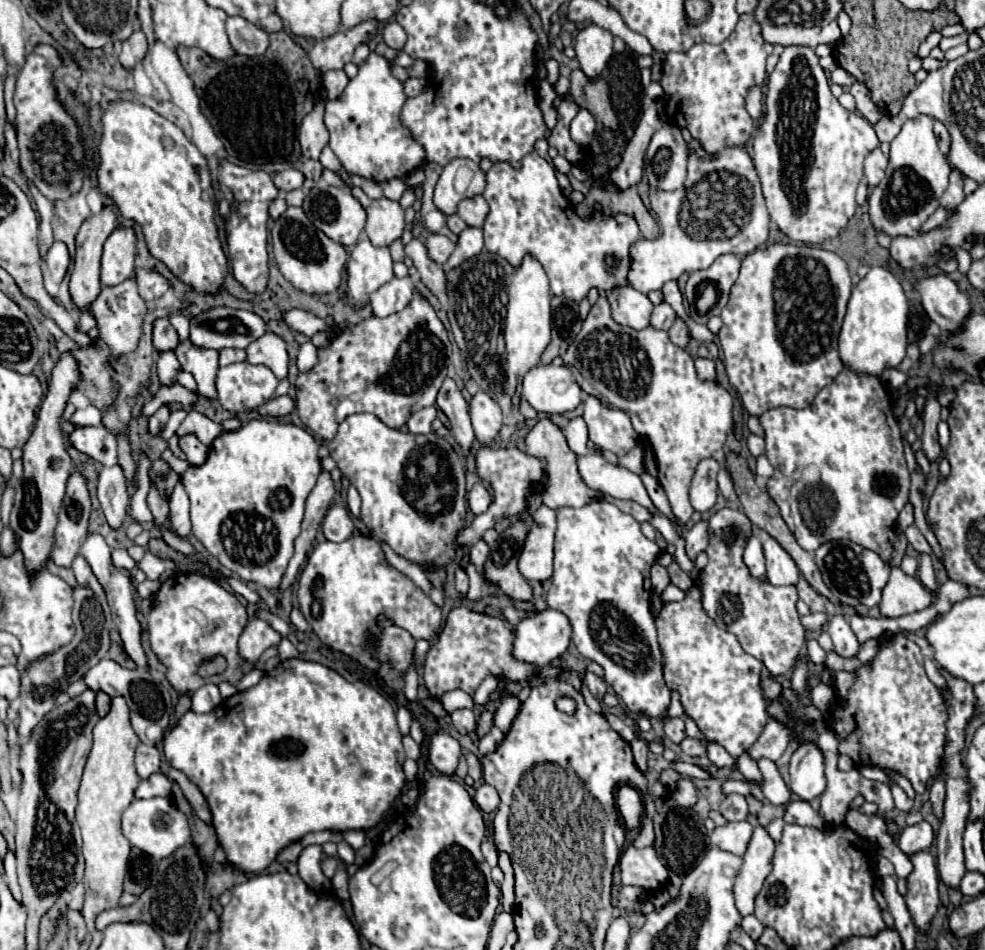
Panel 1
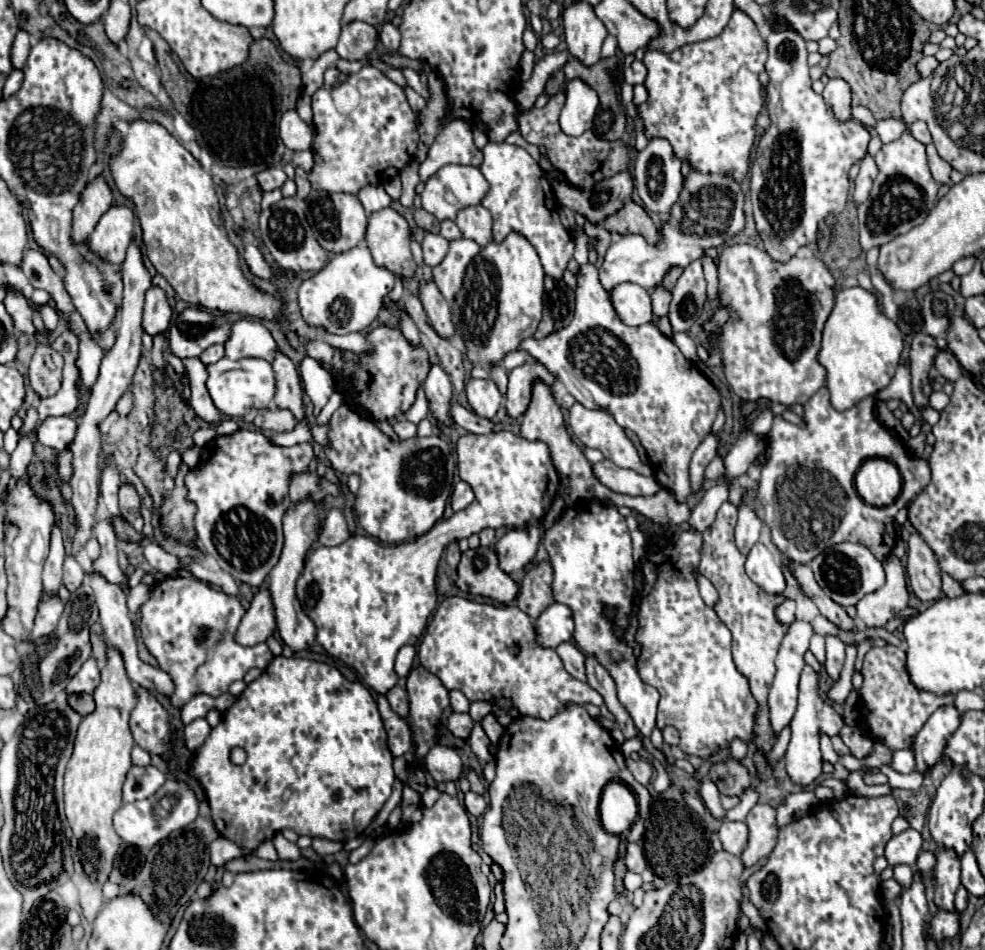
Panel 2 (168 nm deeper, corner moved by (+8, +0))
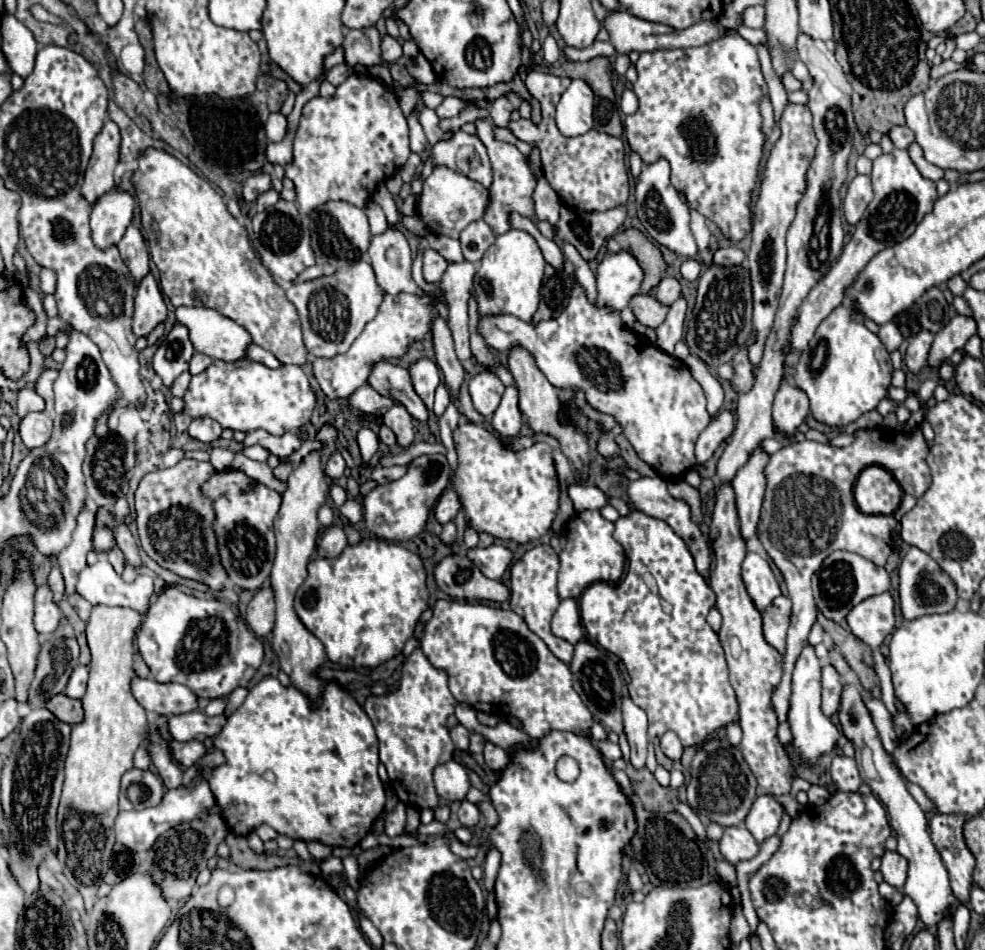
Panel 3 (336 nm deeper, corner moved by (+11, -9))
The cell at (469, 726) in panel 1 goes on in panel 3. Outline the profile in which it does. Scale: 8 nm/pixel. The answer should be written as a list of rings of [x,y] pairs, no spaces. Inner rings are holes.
[[[456,725],[454,729],[450,729],[450,737],[452,737],[456,749],[460,749],[460,751],[468,751],[468,737],[470,737],[470,731],[468,731],[466,727]]]

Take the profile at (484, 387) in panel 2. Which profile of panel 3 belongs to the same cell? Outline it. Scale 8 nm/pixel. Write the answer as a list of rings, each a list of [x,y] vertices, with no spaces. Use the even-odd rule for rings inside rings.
[[[486,369],[470,379],[468,389],[470,389],[476,411],[482,413],[486,419],[490,419],[492,413],[496,411],[496,407],[500,405],[500,399],[504,393],[502,381],[496,377],[496,373],[492,369]]]

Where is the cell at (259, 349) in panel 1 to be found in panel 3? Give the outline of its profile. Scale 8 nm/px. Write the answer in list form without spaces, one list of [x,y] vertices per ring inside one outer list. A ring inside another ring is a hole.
[[[178,307],[176,309],[176,319],[182,323],[188,333],[194,349],[198,353],[204,353],[212,359],[222,359],[222,361],[238,361],[246,357],[246,347],[252,343],[248,331],[240,327],[236,321],[224,317],[216,309],[204,309],[204,307]]]

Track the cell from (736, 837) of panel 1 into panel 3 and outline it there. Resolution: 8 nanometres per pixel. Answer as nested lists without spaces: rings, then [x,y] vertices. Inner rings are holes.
[[[726,827],[720,839],[720,851],[728,863],[752,859],[758,853],[758,843],[746,827]]]

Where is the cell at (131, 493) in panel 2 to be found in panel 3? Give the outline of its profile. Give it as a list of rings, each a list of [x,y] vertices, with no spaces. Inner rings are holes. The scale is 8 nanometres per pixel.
[[[124,521],[118,523],[118,533],[116,533],[116,543],[118,547],[122,549],[126,561],[134,567],[134,569],[140,569],[142,567],[142,561],[140,561],[140,555],[138,555],[138,545],[128,529],[128,525]]]

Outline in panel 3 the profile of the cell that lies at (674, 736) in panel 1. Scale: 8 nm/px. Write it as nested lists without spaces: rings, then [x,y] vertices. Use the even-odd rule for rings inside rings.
[[[668,731],[668,733],[664,733],[664,735],[660,737],[660,749],[662,749],[664,755],[670,757],[672,761],[680,761],[682,751],[684,751],[684,747],[682,747],[678,735],[672,733],[672,731]]]

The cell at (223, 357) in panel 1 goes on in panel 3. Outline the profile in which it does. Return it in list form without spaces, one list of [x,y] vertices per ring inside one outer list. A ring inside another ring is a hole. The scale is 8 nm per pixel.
[[[194,353],[192,359],[190,359],[190,373],[192,373],[192,375],[202,373],[210,363],[212,363],[212,357],[208,357],[208,355],[204,355],[204,353]]]

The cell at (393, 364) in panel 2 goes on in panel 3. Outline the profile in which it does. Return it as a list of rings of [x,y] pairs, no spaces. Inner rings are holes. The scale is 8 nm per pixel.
[[[396,403],[384,417],[382,417],[384,425],[388,425],[394,435],[396,435],[396,443],[400,447],[408,447],[414,441],[414,425],[412,425],[412,415],[406,411],[406,407],[402,403]]]

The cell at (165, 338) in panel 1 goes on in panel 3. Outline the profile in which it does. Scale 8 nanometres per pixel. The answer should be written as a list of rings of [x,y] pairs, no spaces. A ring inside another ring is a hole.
[[[152,273],[142,277],[134,299],[134,333],[146,337],[166,317],[166,303]]]

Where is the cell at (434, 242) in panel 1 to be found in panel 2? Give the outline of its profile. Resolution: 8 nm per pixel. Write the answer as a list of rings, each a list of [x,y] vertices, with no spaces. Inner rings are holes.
[[[425,234],[421,246],[423,246],[423,262],[431,268],[437,266],[449,250],[449,242],[439,234]]]

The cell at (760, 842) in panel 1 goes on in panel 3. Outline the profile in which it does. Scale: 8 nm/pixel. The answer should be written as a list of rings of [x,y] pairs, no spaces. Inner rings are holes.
[[[758,795],[748,817],[746,817],[746,829],[754,835],[758,843],[768,839],[778,831],[780,817],[784,813],[784,807],[774,799],[774,795]]]

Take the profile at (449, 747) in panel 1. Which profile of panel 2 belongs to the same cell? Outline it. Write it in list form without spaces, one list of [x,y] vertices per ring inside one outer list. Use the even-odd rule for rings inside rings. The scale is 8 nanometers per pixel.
[[[435,744],[425,758],[425,770],[435,782],[457,780],[463,774],[463,762],[455,748]]]

